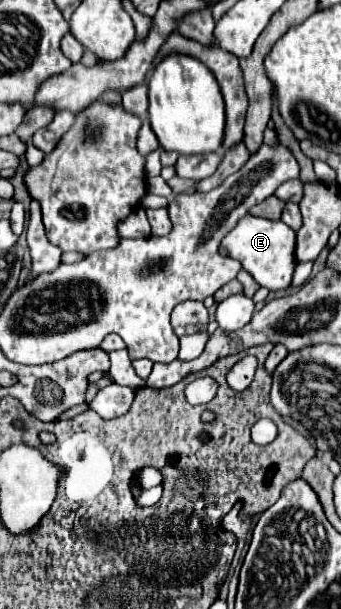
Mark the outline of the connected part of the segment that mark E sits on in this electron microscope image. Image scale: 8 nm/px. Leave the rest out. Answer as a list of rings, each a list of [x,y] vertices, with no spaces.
[[[245,216],[221,242],[221,248],[227,250],[229,256],[235,256],[243,264],[243,268],[257,280],[259,286],[265,286],[267,290],[287,290],[291,286],[291,278],[297,268],[295,258],[295,246],[297,236],[295,230],[291,230],[281,220],[267,220],[257,216]]]

